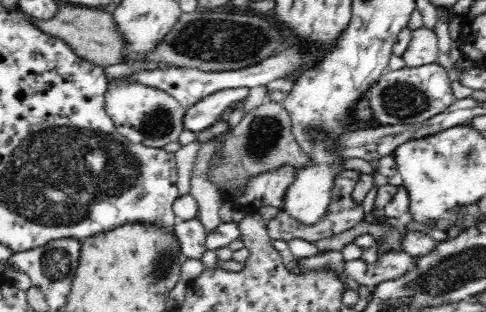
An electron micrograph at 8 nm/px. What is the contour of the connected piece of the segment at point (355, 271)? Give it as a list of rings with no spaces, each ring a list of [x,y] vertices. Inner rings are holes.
[[[388,250],[380,254],[373,262],[366,262],[362,258],[356,261],[345,261],[345,277],[354,279],[359,285],[372,288],[382,281],[391,280],[405,274],[413,268],[415,257],[404,250]]]

